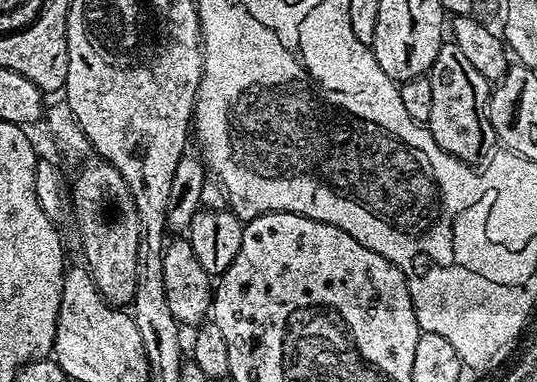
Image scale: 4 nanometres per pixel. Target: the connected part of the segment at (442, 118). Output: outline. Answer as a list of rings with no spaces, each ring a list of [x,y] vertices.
[[[453,40],[444,41],[443,47],[437,52],[437,60],[433,60],[429,77],[433,84],[433,112],[426,125],[433,140],[437,140],[440,148],[457,160],[468,164],[482,163],[497,146],[487,111],[492,91],[487,78],[473,68],[472,62]]]

